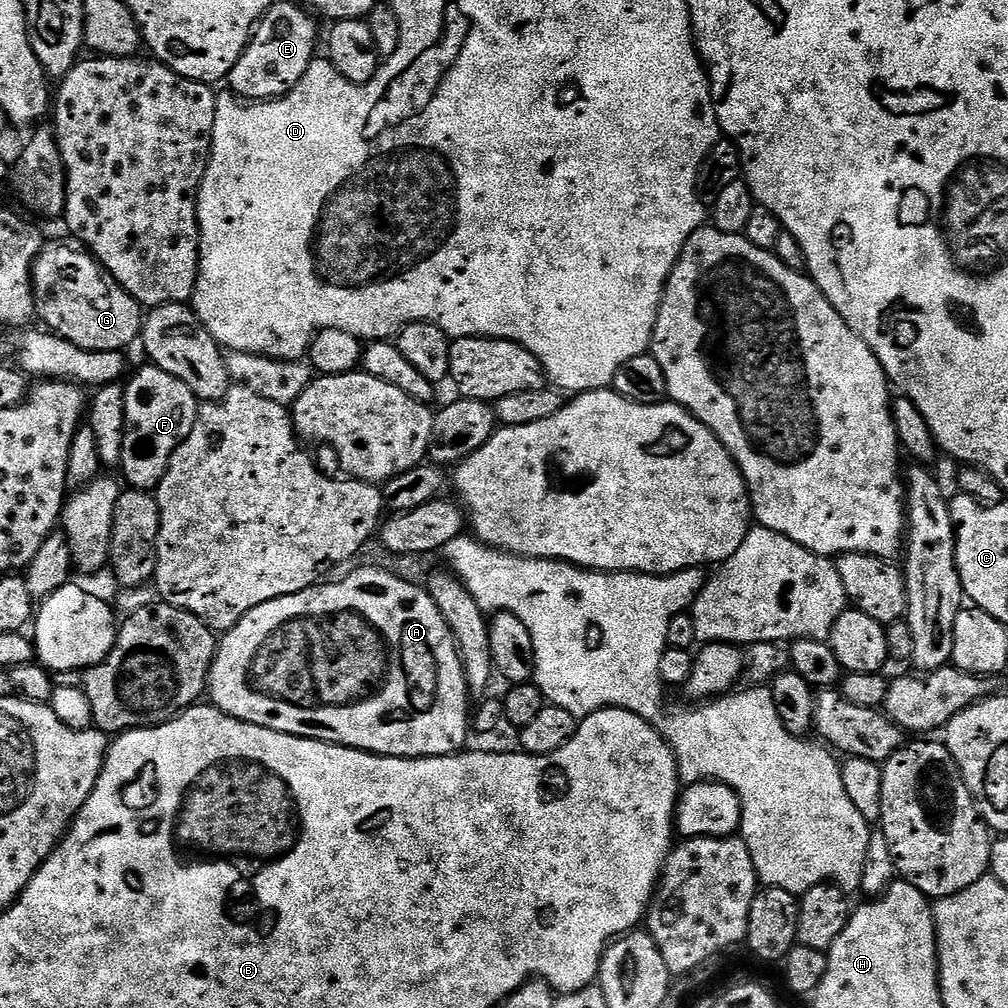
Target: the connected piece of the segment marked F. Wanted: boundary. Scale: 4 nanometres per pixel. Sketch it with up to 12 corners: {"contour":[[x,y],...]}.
{"contour":[[156,365],[125,385],[120,470],[153,491],[200,401]]}

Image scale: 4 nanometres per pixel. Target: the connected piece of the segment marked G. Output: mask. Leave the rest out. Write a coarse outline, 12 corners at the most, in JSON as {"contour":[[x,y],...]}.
{"contour":[[82,248],[32,268],[37,317],[80,349],[139,339],[143,307]]}

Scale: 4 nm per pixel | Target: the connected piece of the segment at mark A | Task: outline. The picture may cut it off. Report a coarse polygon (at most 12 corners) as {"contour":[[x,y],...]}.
{"contour":[[384,568],[254,606],[211,703],[373,752],[455,756],[468,679]]}

